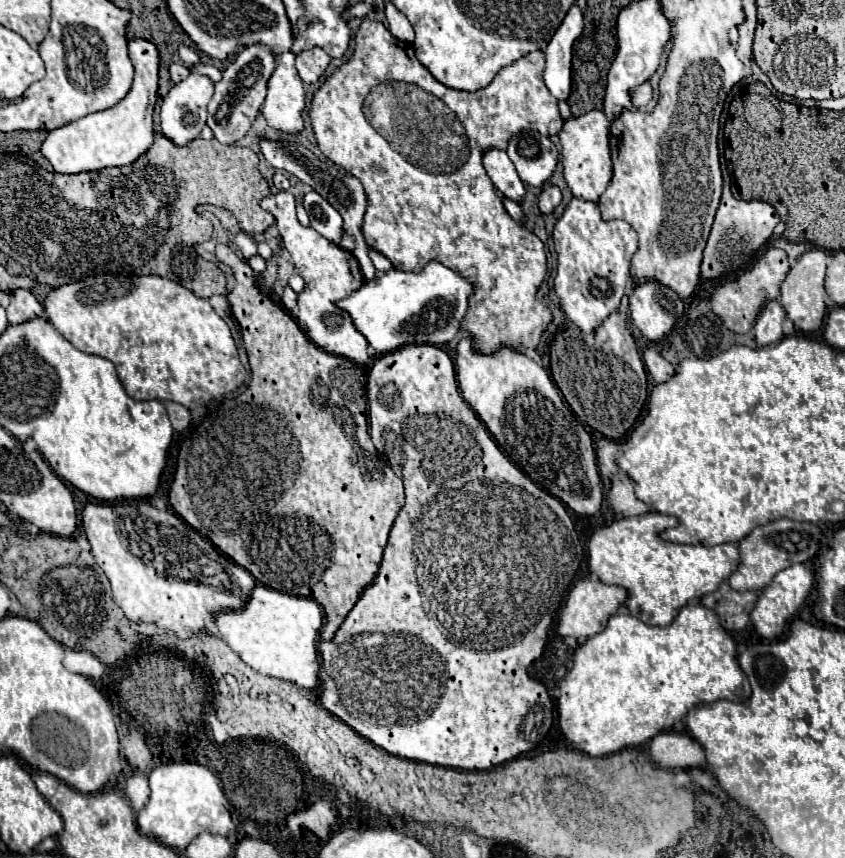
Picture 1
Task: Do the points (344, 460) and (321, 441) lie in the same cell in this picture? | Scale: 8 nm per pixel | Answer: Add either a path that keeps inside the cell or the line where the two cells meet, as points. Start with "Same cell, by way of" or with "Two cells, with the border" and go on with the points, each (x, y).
Same cell, by way of (327, 439)

